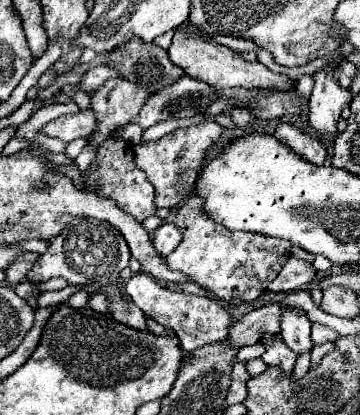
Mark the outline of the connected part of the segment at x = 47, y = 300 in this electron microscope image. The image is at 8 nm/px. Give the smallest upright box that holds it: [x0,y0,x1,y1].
[38,285,85,307]

